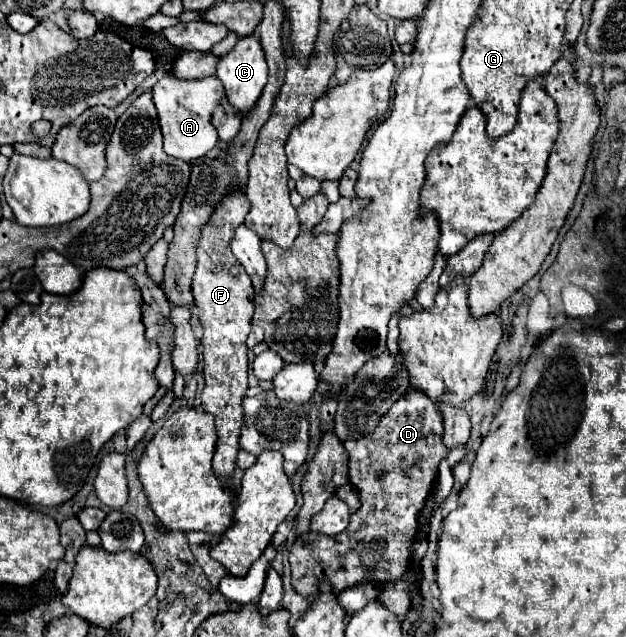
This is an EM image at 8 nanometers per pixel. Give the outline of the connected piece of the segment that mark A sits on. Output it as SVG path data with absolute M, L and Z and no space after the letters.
M176 77L160 79L152 89L152 101L164 135L164 151L172 157L192 161L214 149L218 145L218 133L212 125L212 111L222 97L224 87L218 77L204 77L198 81L182 81Z

